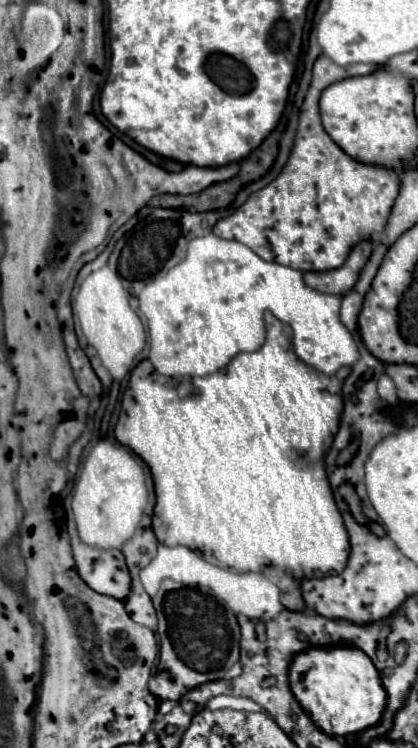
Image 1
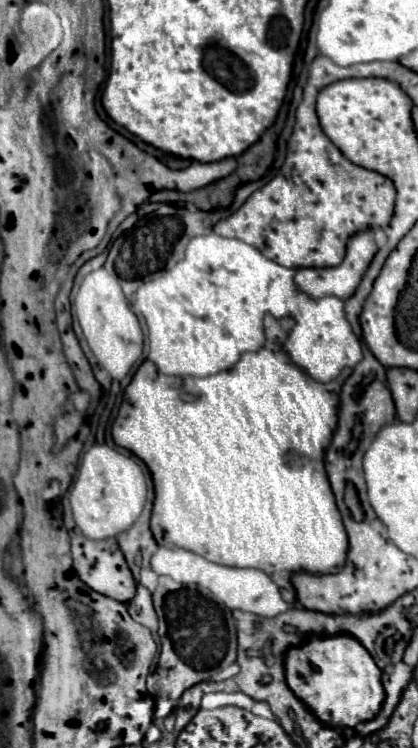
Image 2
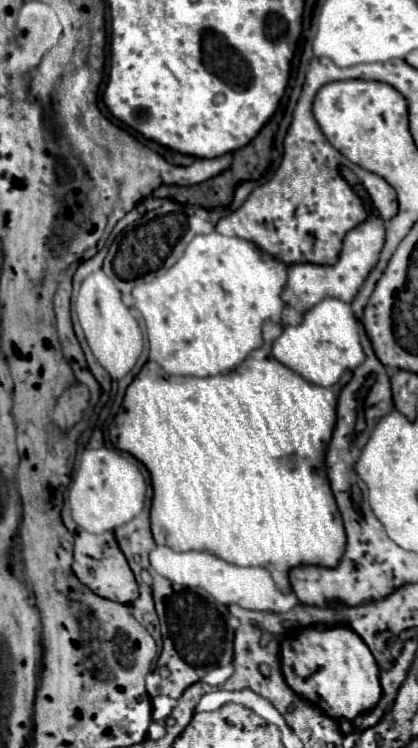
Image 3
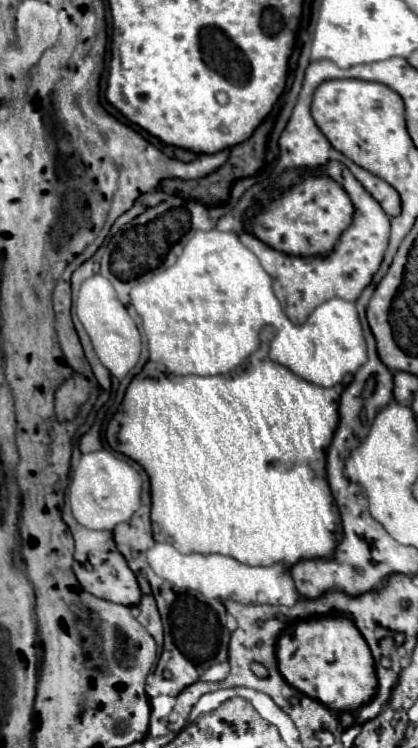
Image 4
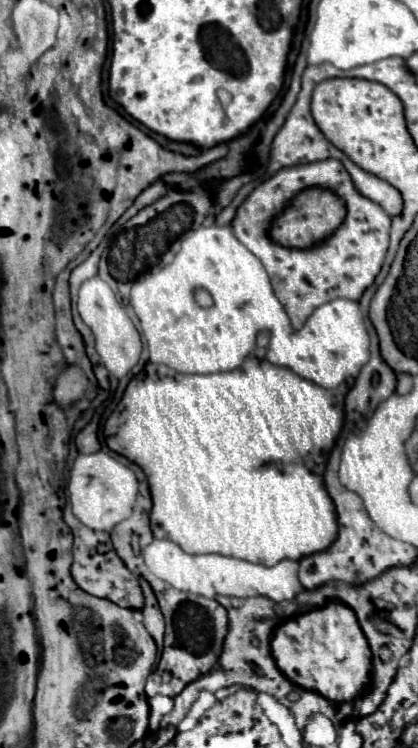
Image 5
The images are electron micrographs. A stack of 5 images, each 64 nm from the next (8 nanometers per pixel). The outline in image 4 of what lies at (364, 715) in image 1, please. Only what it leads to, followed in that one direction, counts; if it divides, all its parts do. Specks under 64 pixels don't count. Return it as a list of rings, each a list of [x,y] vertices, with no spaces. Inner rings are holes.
[[[310,618],[294,624],[290,632],[284,630],[278,638],[276,658],[290,686],[334,712],[354,712],[378,692],[374,658],[362,634],[348,618]]]

